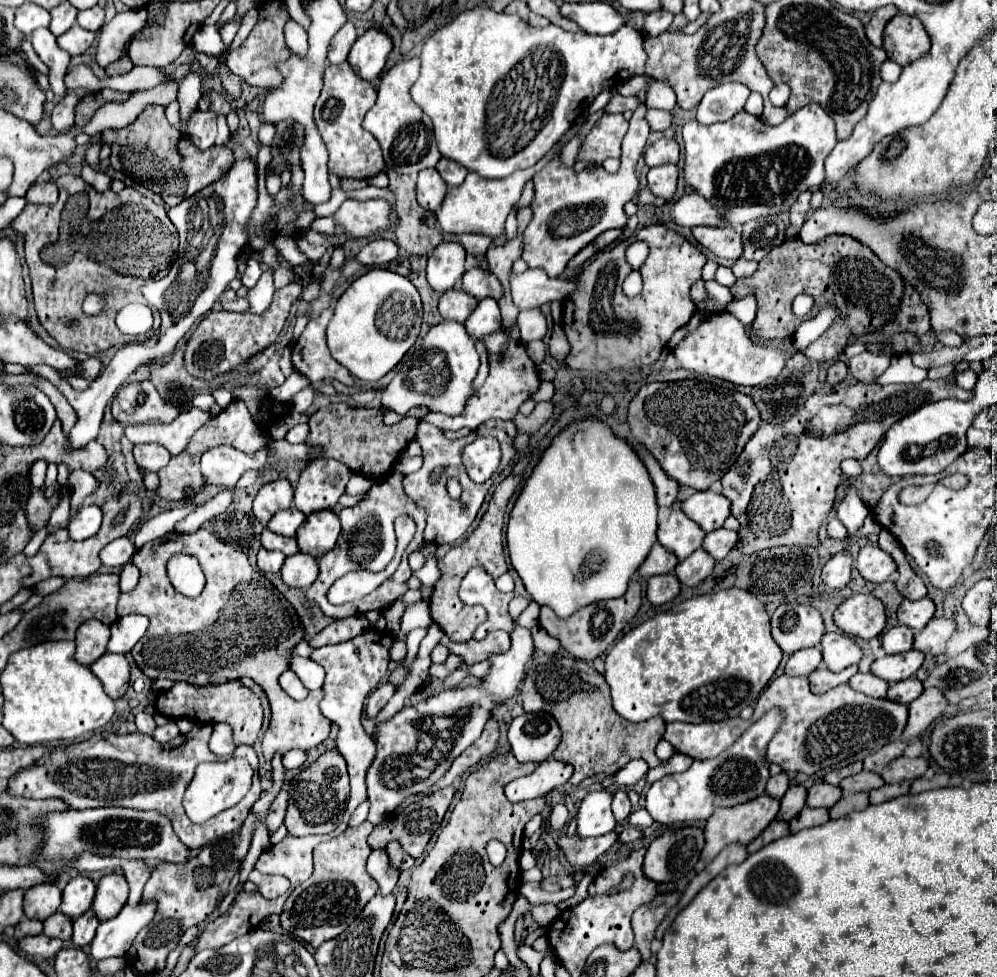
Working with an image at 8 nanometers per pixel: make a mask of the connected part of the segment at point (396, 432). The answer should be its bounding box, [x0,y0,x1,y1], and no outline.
[306,403,418,479]

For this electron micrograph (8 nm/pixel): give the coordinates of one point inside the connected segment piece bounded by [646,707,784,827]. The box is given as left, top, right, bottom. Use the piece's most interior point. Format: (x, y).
(740, 774)

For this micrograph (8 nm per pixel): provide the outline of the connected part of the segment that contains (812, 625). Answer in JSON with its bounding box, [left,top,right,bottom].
[772,603,822,655]

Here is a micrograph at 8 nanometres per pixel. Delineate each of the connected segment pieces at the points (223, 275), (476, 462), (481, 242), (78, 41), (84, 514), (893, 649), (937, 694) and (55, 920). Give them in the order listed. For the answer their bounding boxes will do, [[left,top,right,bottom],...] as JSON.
[[4,159,258,447],[462,437,500,483],[444,235,490,255],[56,25,94,57],[68,505,102,541],[882,625,914,655],[904,689,946,737],[44,911,72,941]]

